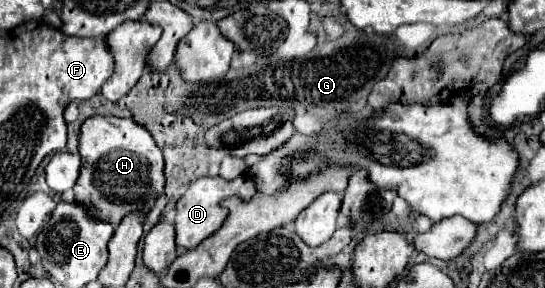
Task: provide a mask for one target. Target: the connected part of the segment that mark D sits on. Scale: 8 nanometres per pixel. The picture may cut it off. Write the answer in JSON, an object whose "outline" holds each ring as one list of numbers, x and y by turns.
{"outline":[[239,176,235,180,223,180,223,178,197,178,195,182,189,184,187,192,177,200,177,216,175,216,175,242,179,248,191,250,199,246,207,236,211,236,215,230,221,228,223,220,227,218,229,210,223,206,223,200,229,196,239,196,239,198,249,198,255,194,253,180,251,176]]}

